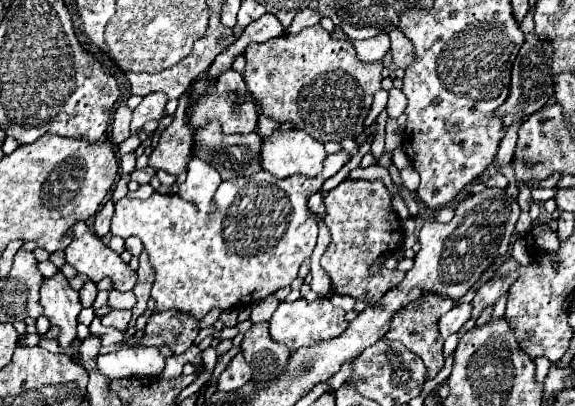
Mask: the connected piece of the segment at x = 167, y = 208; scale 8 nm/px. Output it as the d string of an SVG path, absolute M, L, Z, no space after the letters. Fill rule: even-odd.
M345 150L339 154L329 154L323 172L317 174L317 178L305 178L297 174L293 178L279 180L273 178L273 174L267 170L261 170L249 178L223 181L211 198L201 202L187 202L177 194L159 192L153 192L153 196L147 200L123 198L115 204L111 234L121 238L141 238L149 254L151 268L155 270L151 298L155 300L159 312L179 310L201 320L213 308L241 308L275 294L283 286L291 286L291 282L297 278L301 262L311 256L317 240L317 224L313 218L309 218L307 200L311 194L321 190L321 184L335 176L341 166L349 162L349 158L351 156Z

